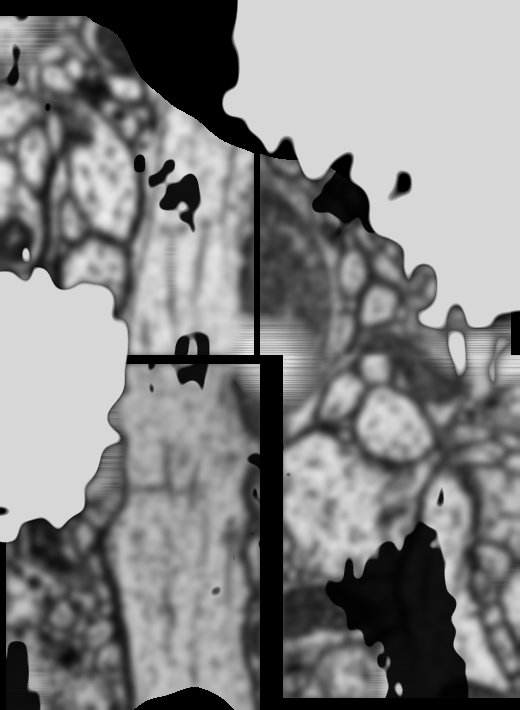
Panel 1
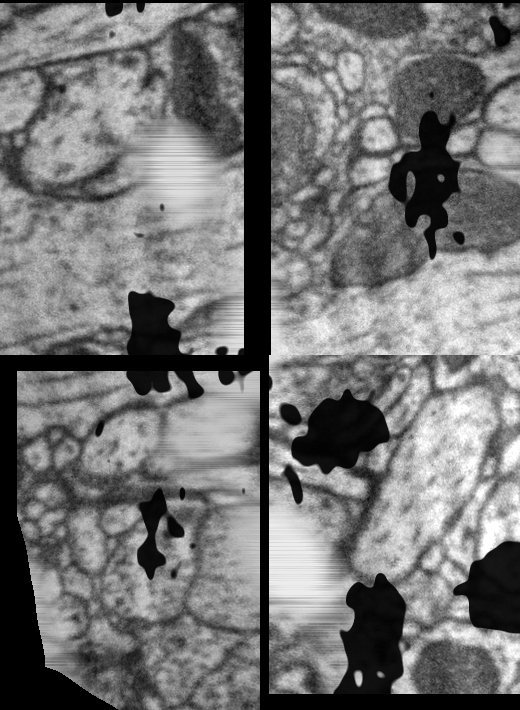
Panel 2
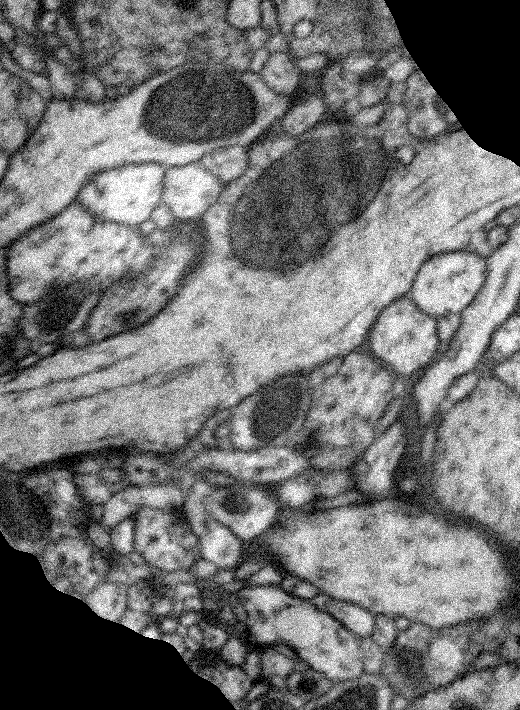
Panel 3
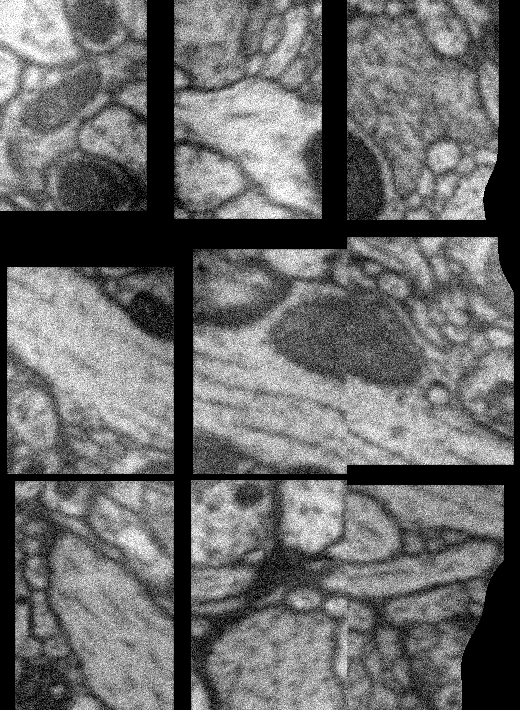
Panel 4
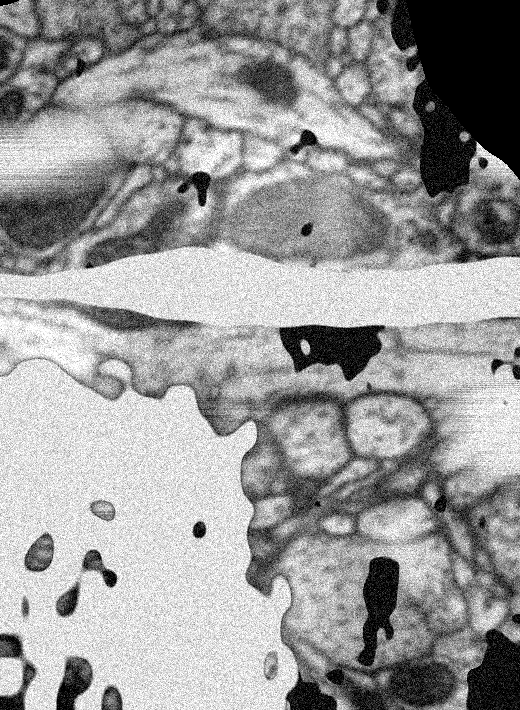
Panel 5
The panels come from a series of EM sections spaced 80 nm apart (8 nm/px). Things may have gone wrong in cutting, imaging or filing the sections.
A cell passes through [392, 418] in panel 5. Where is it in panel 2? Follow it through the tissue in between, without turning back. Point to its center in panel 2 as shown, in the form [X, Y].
[124, 443]

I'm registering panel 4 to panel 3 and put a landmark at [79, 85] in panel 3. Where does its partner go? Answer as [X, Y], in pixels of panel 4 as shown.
[287, 78]

